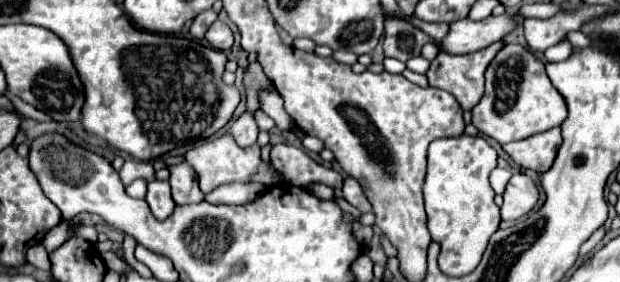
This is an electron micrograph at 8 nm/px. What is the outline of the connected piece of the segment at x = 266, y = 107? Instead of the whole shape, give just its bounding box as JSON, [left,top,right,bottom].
[261,89,293,129]

